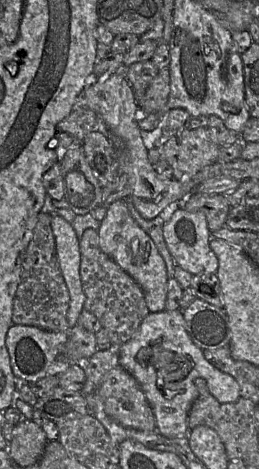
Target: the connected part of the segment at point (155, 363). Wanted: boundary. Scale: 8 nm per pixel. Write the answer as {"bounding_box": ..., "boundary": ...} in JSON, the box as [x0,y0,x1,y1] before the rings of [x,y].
{"bounding_box":[119,310,240,438],"boundary":[[[183,310],[149,313],[133,337],[121,345],[119,364],[142,388],[156,420],[157,431],[167,438],[185,437],[189,433],[188,415],[198,398],[197,378],[204,379],[210,394],[220,403],[236,402],[240,396],[238,382],[215,368],[203,355],[186,330]]]}

